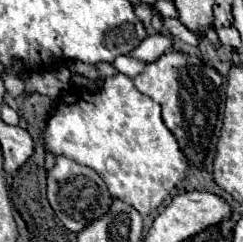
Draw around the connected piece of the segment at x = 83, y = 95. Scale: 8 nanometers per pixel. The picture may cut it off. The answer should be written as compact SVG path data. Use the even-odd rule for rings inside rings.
M122 73L108 77L98 93L72 91L64 95L46 123L44 141L46 151L92 167L108 185L110 195L126 201L140 215L158 209L190 169L190 161L166 127L158 103L142 95Z

